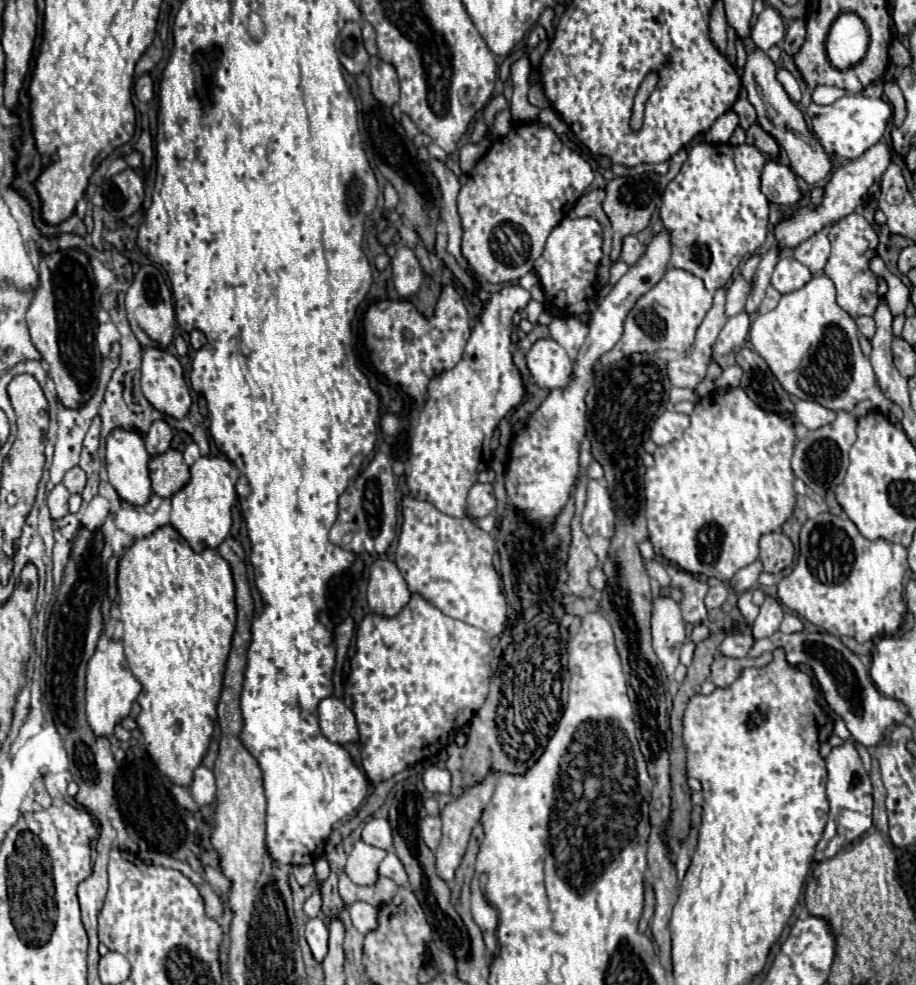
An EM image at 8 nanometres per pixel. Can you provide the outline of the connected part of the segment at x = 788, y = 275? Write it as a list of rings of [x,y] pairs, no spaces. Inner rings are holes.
[[[779,260],[775,272],[771,276],[771,284],[781,292],[789,294],[793,290],[803,288],[813,278],[811,270],[797,260]]]

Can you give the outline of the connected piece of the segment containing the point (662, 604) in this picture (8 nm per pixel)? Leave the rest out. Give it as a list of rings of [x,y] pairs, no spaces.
[[[661,594],[653,596],[651,636],[653,636],[653,650],[663,662],[665,672],[673,674],[679,664],[681,646],[687,640],[687,632],[681,608],[671,596],[661,596]]]

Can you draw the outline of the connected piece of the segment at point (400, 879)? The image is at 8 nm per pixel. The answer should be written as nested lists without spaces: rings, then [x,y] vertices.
[[[389,852],[387,858],[381,862],[379,874],[391,878],[397,886],[405,886],[405,884],[407,884],[407,872],[405,872],[405,866],[401,864],[401,860],[397,858],[395,852]]]

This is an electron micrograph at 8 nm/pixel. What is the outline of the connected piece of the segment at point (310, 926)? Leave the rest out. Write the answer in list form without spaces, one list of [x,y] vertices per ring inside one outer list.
[[[311,918],[307,922],[307,928],[305,928],[305,938],[307,938],[307,944],[311,948],[313,958],[317,962],[323,962],[323,958],[327,956],[327,938],[329,938],[325,922],[319,918]]]

